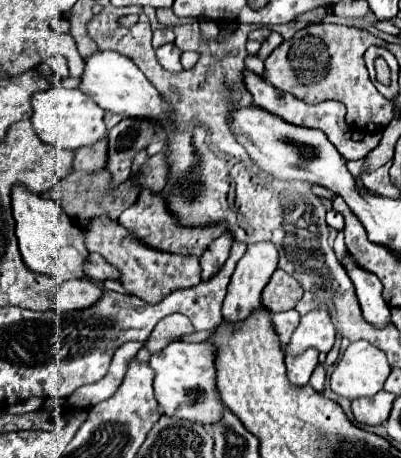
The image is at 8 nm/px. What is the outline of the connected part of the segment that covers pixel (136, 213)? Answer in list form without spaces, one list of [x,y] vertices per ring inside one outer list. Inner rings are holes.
[[[139,193],[135,205],[125,209],[117,219],[117,223],[125,227],[141,243],[157,251],[175,253],[175,255],[193,255],[193,257],[201,257],[203,251],[209,247],[209,243],[223,233],[223,229],[179,229],[179,225],[175,225],[175,219],[171,219],[171,213],[167,211],[163,199],[151,197],[151,193]]]

